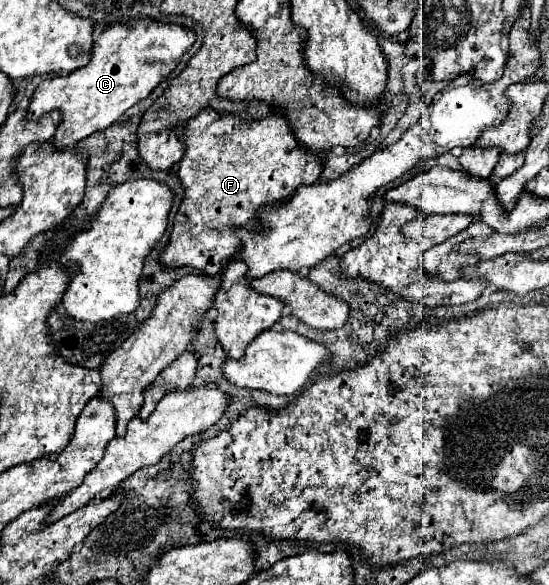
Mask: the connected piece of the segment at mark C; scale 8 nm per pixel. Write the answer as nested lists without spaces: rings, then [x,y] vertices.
[[[131,18],[125,24],[123,22],[111,24],[109,30],[101,32],[101,36],[95,40],[93,58],[87,66],[83,66],[75,72],[69,72],[67,76],[55,76],[55,78],[49,78],[39,84],[39,88],[35,90],[35,94],[31,98],[27,118],[37,120],[43,114],[59,108],[63,120],[55,132],[57,136],[53,138],[53,144],[59,150],[71,150],[77,142],[91,136],[93,132],[109,128],[131,106],[135,106],[137,102],[147,98],[159,86],[159,82],[163,82],[177,68],[181,56],[187,52],[187,48],[193,46],[193,42],[195,42],[195,32],[181,24],[169,24],[169,22],[159,22],[159,20],[151,20],[151,18]]]

